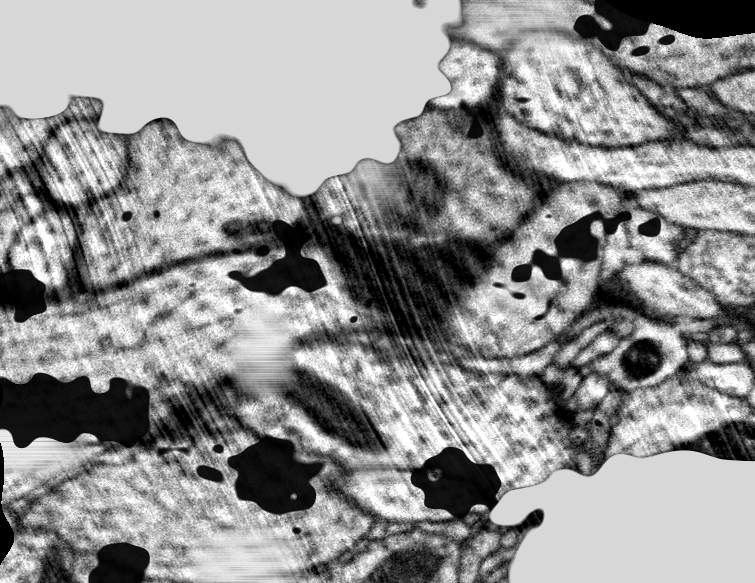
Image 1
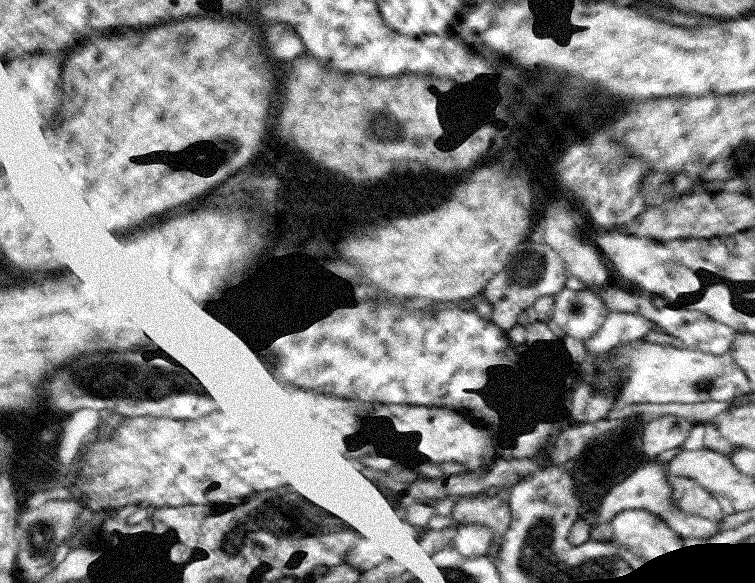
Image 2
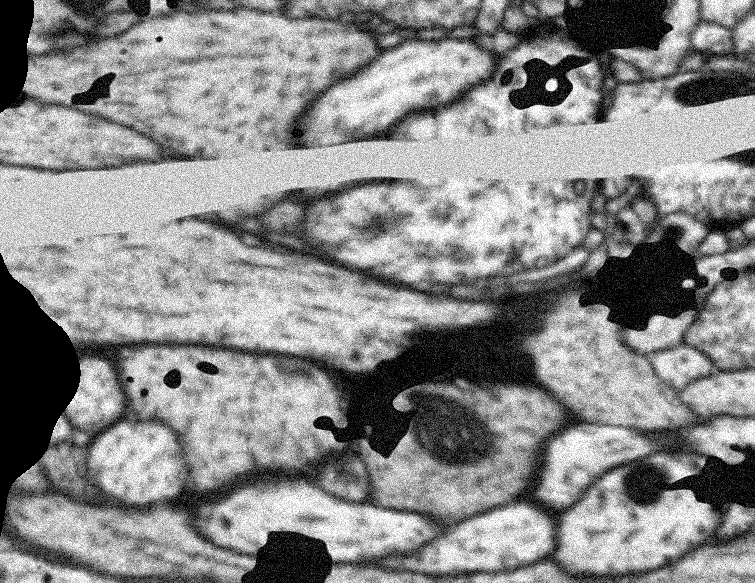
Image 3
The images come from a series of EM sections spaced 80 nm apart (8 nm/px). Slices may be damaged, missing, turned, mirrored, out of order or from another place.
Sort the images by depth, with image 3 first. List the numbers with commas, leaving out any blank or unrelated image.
3, 1, 2

